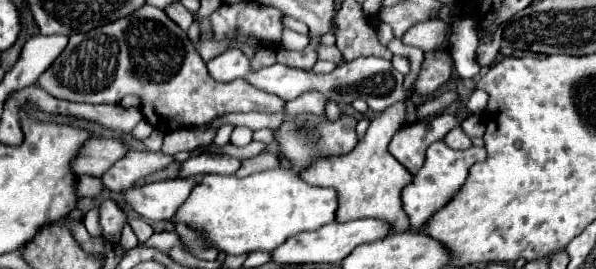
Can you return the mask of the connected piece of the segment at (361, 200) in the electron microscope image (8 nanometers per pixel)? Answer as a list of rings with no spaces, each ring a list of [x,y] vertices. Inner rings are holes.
[[[397,102],[371,120],[371,126],[363,140],[343,158],[327,158],[319,160],[309,170],[299,176],[313,186],[331,186],[339,192],[339,208],[337,222],[349,222],[357,218],[389,218],[389,222],[397,222],[397,226],[409,224],[407,214],[403,212],[401,190],[413,182],[413,174],[407,172],[387,150],[389,140],[397,132],[397,128],[405,120],[405,102]]]

